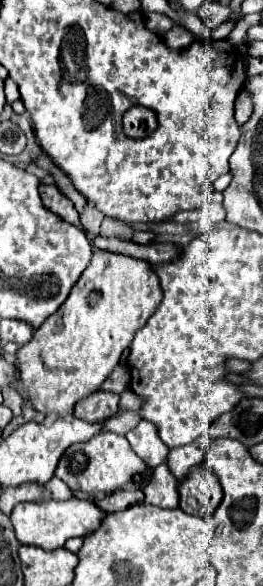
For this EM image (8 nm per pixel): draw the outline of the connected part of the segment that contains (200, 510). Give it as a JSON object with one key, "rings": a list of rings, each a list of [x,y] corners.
{"rings":[[[201,463],[187,473],[185,479],[177,485],[179,489],[179,507],[185,513],[209,517],[222,501],[223,491],[215,473],[207,471]]]}

